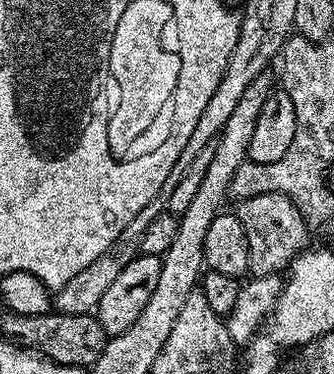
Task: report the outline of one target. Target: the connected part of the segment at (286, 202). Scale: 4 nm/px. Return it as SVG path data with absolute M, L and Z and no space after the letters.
M256 194L256 198L248 198L237 205L236 215L244 226L244 234L248 234L248 254L250 255L250 272L254 276L272 276L289 269L290 264L302 252L307 251L306 236L308 229L300 210L284 194Z

